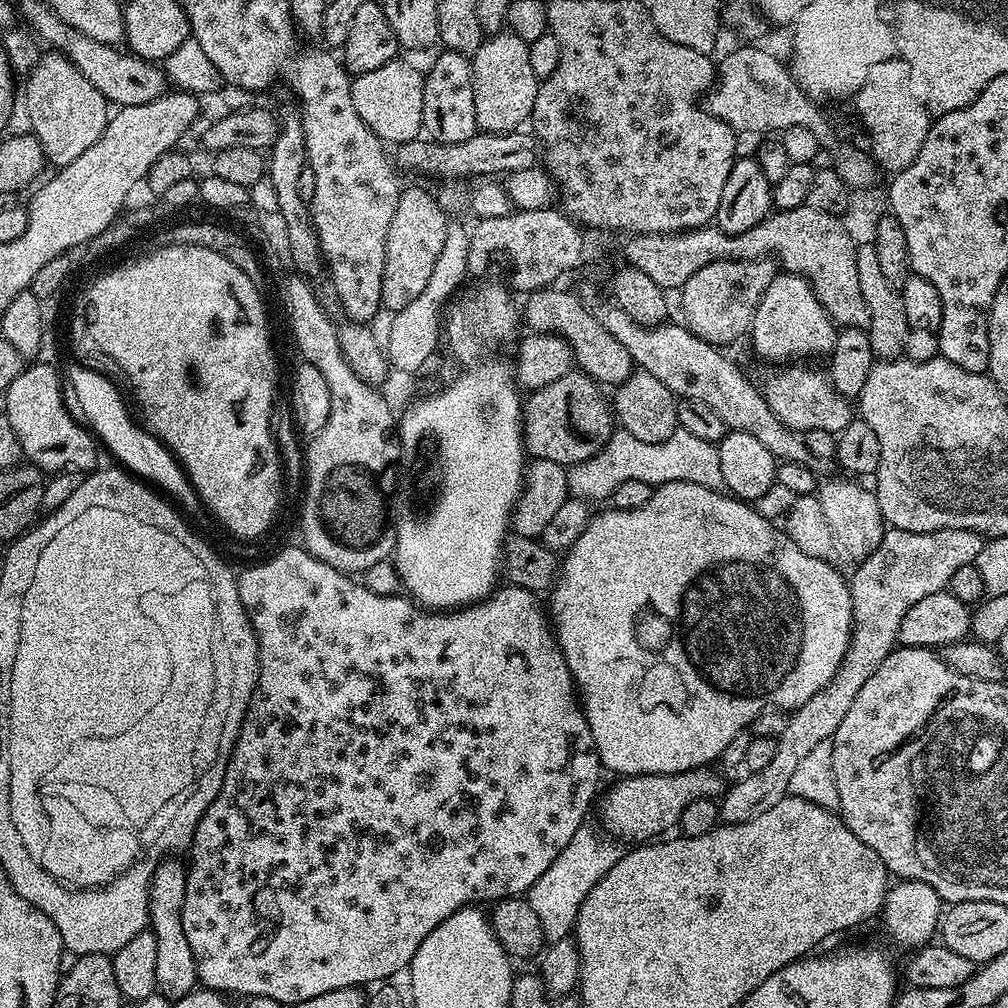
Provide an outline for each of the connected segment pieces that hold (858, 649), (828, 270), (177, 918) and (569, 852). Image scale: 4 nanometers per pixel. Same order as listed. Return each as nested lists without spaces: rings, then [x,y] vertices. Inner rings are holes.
[[[889,527],[885,531],[878,550],[874,550],[874,554],[870,554],[865,560],[859,561],[855,565],[856,573],[848,580],[848,593],[852,599],[852,635],[848,638],[848,648],[844,651],[842,662],[833,672],[830,682],[826,682],[824,688],[819,688],[805,704],[795,709],[785,719],[784,729],[776,737],[774,758],[766,766],[762,766],[762,770],[744,774],[744,777],[733,788],[731,785],[723,793],[722,799],[719,801],[721,821],[741,824],[750,818],[758,818],[758,814],[766,814],[766,810],[770,810],[770,806],[774,806],[782,797],[789,795],[790,777],[794,774],[798,762],[802,762],[802,758],[806,758],[806,754],[810,754],[810,750],[814,750],[814,746],[818,746],[818,742],[831,740],[833,734],[838,730],[842,718],[846,718],[846,710],[850,710],[850,702],[854,702],[854,698],[858,698],[858,690],[862,690],[866,678],[870,678],[870,674],[875,668],[892,653],[893,648],[897,647],[900,623],[906,610],[914,602],[926,598],[926,594],[934,594],[947,589],[948,580],[955,571],[960,570],[962,566],[976,563],[978,554],[984,549],[985,543],[985,537],[974,530],[939,528],[933,532],[907,532]]]
[[[809,206],[786,210],[773,211],[765,220],[758,222],[750,230],[730,236],[721,232],[715,226],[692,228],[689,232],[657,232],[655,234],[633,233],[627,237],[624,244],[625,260],[631,267],[642,270],[658,282],[658,286],[665,290],[683,289],[684,284],[702,266],[710,266],[710,262],[719,260],[759,260],[761,258],[778,258],[778,264],[785,272],[797,272],[810,281],[812,288],[820,300],[821,306],[828,311],[832,323],[840,328],[867,329],[870,322],[870,310],[866,308],[866,298],[862,298],[862,286],[858,283],[858,262],[856,261],[857,245],[844,229],[843,223],[835,215],[814,209]]]
[[[164,858],[160,865],[153,867],[148,881],[148,919],[150,931],[158,942],[158,966],[156,967],[156,986],[160,995],[169,1002],[181,1000],[185,994],[197,987],[196,963],[186,942],[186,930],[182,930],[182,902],[188,877],[185,865],[176,860]]]
[[[599,827],[596,828],[579,828],[574,838],[566,842],[566,850],[562,850],[562,854],[558,854],[558,858],[550,862],[546,874],[542,874],[542,878],[538,878],[538,882],[528,888],[526,899],[534,914],[538,914],[538,922],[542,922],[545,941],[569,939],[586,894],[621,858],[621,845]]]

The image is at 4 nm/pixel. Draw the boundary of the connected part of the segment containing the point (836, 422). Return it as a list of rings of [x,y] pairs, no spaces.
[[[792,362],[787,366],[772,366],[758,379],[760,393],[766,398],[770,410],[787,428],[801,434],[814,430],[840,433],[854,419],[854,404],[851,399],[838,394],[832,387],[832,379],[823,367],[815,368],[812,362]]]

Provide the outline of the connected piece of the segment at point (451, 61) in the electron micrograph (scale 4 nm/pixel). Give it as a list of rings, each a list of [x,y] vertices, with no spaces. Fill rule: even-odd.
[[[444,50],[441,53],[441,56],[433,62],[432,69],[424,76],[423,131],[429,137],[439,138],[446,144],[453,144],[469,140],[478,131],[474,114],[474,74],[469,57],[451,50]]]

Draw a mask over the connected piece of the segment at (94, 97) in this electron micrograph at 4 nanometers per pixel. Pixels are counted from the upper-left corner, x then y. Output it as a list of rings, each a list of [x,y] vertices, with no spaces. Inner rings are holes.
[[[48,50],[45,53],[27,73],[28,85],[22,88],[22,100],[24,96],[24,108],[32,123],[30,132],[40,141],[45,161],[61,169],[102,138],[108,125],[110,102],[94,90],[90,78],[81,74],[61,52]]]

